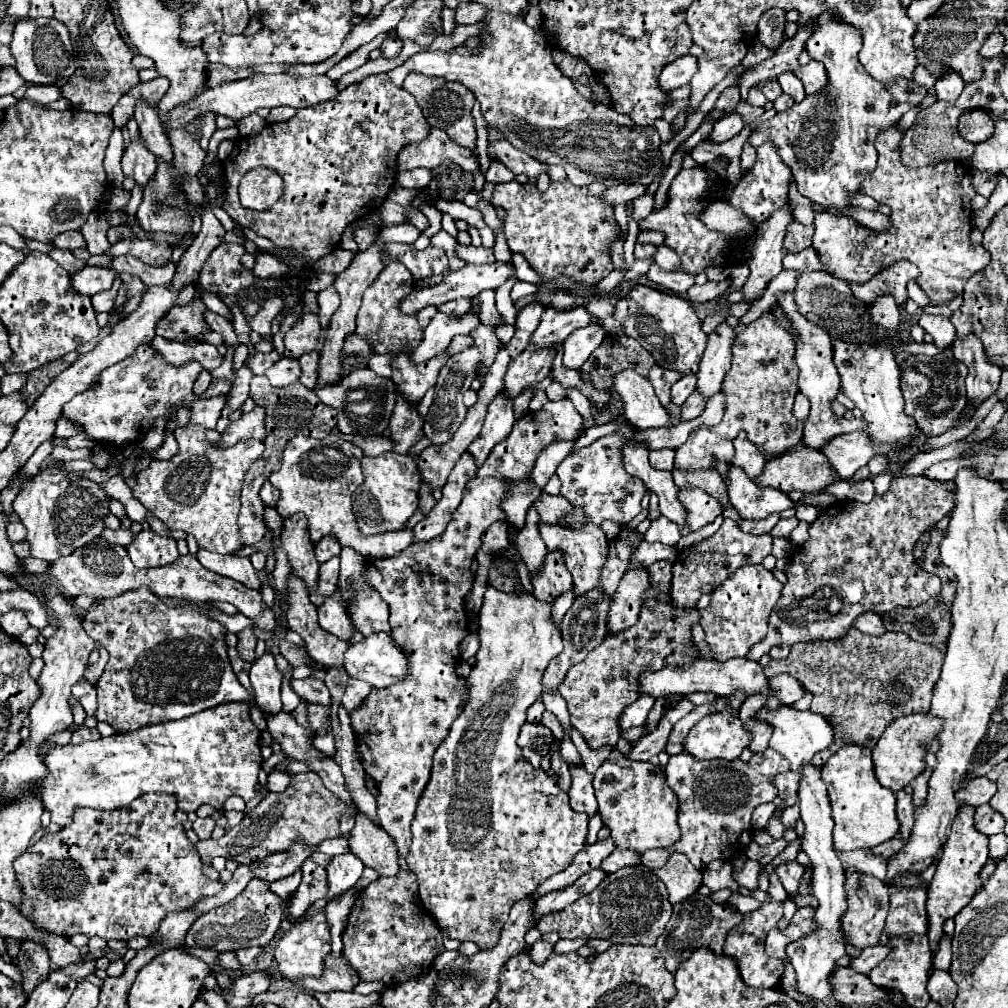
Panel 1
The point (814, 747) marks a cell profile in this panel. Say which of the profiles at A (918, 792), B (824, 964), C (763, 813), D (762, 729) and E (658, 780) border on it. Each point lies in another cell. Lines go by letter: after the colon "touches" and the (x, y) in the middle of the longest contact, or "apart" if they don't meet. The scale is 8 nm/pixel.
A: apart
B: touches (803, 768)
C: apart
D: touches (770, 727)
E: apart

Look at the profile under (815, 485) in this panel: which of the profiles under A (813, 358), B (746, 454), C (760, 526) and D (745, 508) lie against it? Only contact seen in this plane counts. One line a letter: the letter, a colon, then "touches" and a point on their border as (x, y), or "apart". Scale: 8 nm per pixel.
A: touches (811, 447)
B: touches (763, 470)
C: apart
D: touches (770, 487)

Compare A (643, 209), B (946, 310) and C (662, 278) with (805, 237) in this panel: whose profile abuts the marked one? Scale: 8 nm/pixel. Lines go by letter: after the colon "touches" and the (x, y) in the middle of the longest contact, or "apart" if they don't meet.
A: apart
B: apart
C: apart

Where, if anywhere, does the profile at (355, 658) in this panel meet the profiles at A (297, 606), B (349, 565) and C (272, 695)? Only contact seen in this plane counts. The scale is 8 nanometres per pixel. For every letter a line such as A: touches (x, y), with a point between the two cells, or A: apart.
A: touches (343, 655)
B: touches (378, 632)
C: apart

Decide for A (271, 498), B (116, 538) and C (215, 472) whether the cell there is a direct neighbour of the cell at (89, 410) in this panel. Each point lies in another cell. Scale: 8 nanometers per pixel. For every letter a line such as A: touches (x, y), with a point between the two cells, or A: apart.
A: apart
B: apart
C: touches (202, 426)

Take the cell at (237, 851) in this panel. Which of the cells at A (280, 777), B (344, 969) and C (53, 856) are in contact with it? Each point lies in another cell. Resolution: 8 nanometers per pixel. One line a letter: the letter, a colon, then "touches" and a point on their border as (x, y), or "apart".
A: touches (286, 788)
B: apart
C: touches (199, 854)

